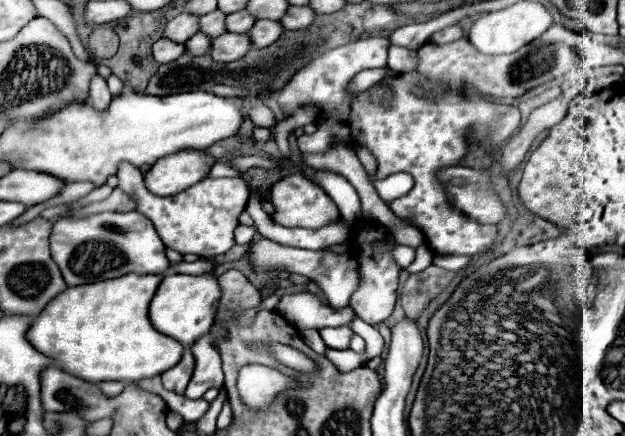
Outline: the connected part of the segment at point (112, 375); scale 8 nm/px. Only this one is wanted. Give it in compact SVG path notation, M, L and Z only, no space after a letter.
M119 276L117 280L103 280L97 284L83 284L81 288L67 288L33 320L27 340L45 356L53 358L59 368L73 376L99 384L103 380L137 382L163 374L173 368L183 354L183 344L157 332L149 320L149 302L155 296L163 276Z

